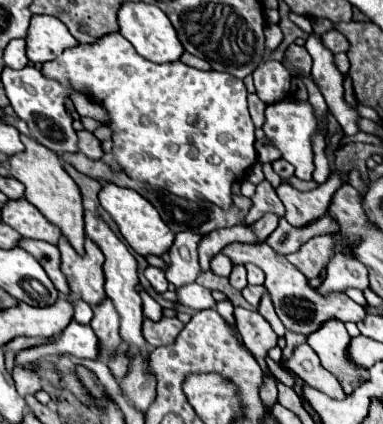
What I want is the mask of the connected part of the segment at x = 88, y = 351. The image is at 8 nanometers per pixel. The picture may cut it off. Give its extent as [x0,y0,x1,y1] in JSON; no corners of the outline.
[16,321,100,365]

